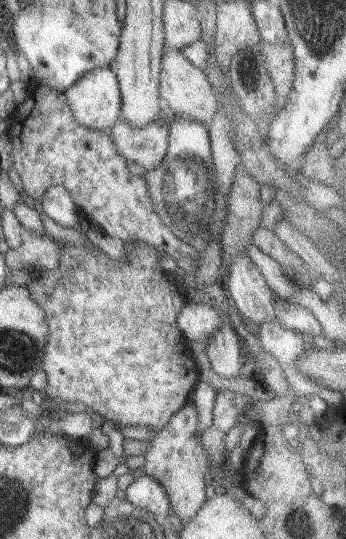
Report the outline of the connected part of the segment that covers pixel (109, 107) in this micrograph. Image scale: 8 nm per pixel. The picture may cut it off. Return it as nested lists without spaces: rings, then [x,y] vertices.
[[[110,65],[86,72],[64,95],[75,121],[89,129],[111,130],[117,123],[121,109],[121,95],[117,75]]]

